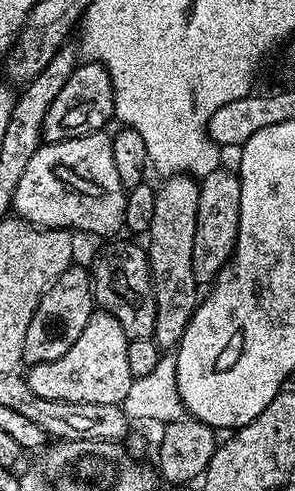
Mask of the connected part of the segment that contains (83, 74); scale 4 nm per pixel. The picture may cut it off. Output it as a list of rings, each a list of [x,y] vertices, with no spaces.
[[[82,61],[74,68],[67,84],[60,89],[59,96],[52,101],[43,118],[42,139],[46,143],[62,142],[79,136],[95,134],[106,129],[105,125],[114,121],[113,85],[107,68],[97,62]]]

